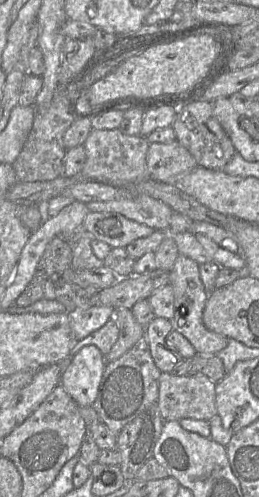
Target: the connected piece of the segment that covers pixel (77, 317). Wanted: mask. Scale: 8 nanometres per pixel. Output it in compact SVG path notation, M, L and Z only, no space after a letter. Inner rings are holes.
M103 305L69 310L67 315L74 339L81 340L98 330L114 316L114 313L114 308Z

